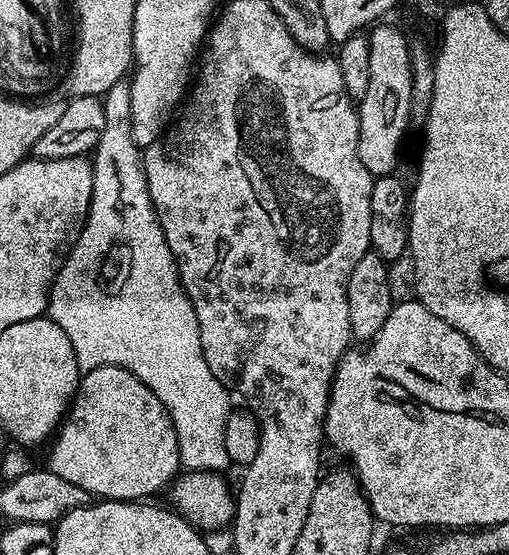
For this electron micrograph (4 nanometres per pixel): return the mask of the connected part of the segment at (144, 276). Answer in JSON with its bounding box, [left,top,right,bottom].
[46,81,233,472]

